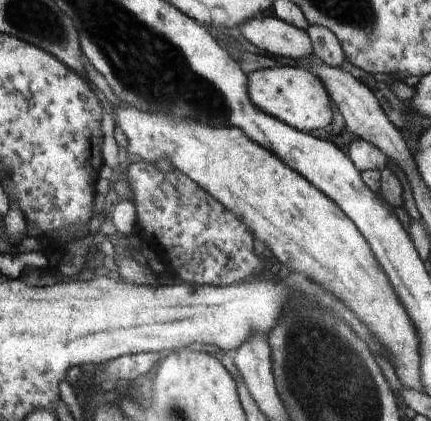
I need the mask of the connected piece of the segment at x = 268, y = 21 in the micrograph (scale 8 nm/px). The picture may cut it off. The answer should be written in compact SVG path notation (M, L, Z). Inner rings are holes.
M256 16L244 25L239 25L238 31L258 49L264 49L272 55L275 53L292 59L314 57L312 42L306 30L288 25L276 16Z

